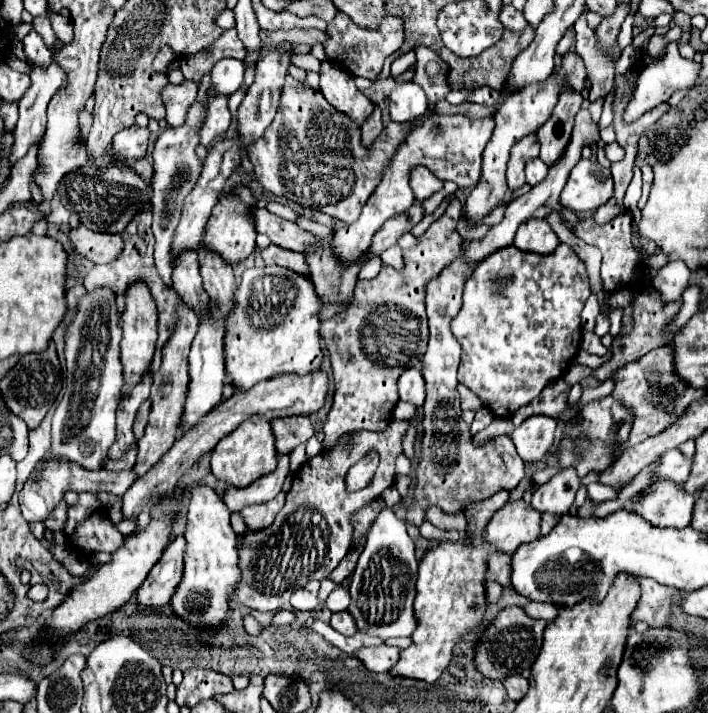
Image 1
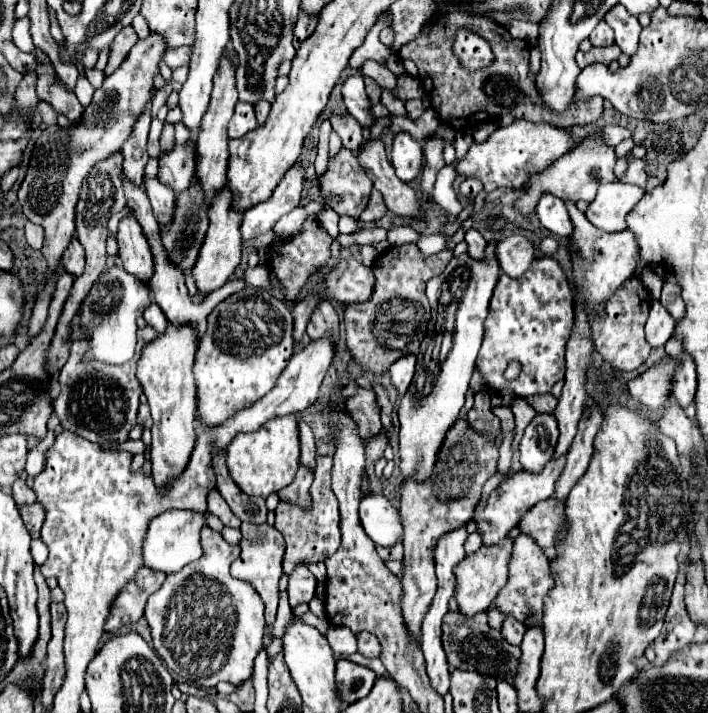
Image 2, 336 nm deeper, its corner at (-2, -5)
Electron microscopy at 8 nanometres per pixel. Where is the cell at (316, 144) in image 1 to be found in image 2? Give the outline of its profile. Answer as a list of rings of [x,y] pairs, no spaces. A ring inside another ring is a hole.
[[[342,148],[336,160],[330,160],[320,180],[320,198],[340,216],[358,218],[370,198],[372,182],[356,162],[356,154]]]

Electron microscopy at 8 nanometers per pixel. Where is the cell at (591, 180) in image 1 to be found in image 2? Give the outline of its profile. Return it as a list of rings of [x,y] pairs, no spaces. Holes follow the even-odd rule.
[[[620,180],[602,184],[596,198],[590,202],[586,218],[604,232],[626,230],[626,216],[644,196],[644,190],[636,184],[624,184]]]

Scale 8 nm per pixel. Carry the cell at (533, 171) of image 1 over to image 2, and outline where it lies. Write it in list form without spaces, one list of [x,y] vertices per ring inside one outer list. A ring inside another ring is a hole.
[[[546,194],[540,198],[538,202],[538,218],[542,222],[542,226],[546,230],[550,230],[552,234],[556,236],[562,236],[562,238],[570,238],[572,236],[572,222],[570,222],[570,216],[568,216],[568,210],[564,206],[562,200]]]

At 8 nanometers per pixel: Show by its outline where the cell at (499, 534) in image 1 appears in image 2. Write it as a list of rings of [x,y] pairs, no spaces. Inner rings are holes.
[[[504,538],[502,542],[498,542],[494,546],[482,546],[476,554],[466,556],[454,568],[454,576],[456,576],[456,594],[454,594],[454,598],[458,602],[460,614],[464,614],[466,620],[470,620],[478,612],[486,612],[490,608],[490,604],[494,602],[496,594],[500,592],[500,588],[508,582],[510,552],[512,552],[512,540]]]

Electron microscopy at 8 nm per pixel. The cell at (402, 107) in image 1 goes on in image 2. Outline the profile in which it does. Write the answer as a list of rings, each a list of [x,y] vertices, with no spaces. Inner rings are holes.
[[[400,132],[394,136],[394,146],[392,146],[392,166],[396,170],[396,176],[402,182],[412,182],[420,170],[422,170],[422,144],[414,140],[410,134]]]

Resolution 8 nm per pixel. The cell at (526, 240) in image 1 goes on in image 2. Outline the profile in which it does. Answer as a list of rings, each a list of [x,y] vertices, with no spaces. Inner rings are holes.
[[[512,234],[496,246],[498,266],[510,278],[520,278],[534,260],[534,246],[522,234]]]

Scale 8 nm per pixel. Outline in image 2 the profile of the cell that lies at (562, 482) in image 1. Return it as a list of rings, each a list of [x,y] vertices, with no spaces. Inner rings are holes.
[[[520,534],[514,542],[514,550],[510,558],[510,578],[506,586],[498,592],[494,600],[494,608],[502,612],[504,616],[516,618],[528,628],[540,626],[542,624],[542,600],[552,586],[554,586],[554,580],[550,574],[550,560],[544,556],[542,548],[538,548],[530,536]]]

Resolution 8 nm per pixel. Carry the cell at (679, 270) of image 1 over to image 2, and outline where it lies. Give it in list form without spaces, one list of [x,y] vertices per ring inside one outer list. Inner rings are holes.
[[[654,302],[650,308],[650,316],[646,322],[646,340],[652,348],[664,346],[668,338],[674,334],[674,320],[664,310],[660,302]]]

